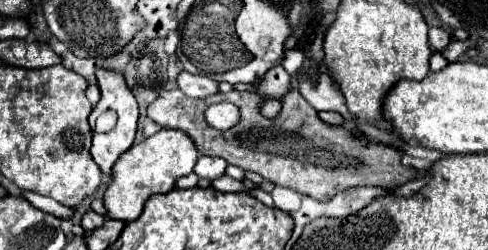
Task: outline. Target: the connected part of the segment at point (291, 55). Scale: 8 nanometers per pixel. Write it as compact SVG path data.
M299 49L286 50L285 57L282 61L282 66L285 70L294 77L297 73L297 70L300 69L303 65L305 59L305 54Z

